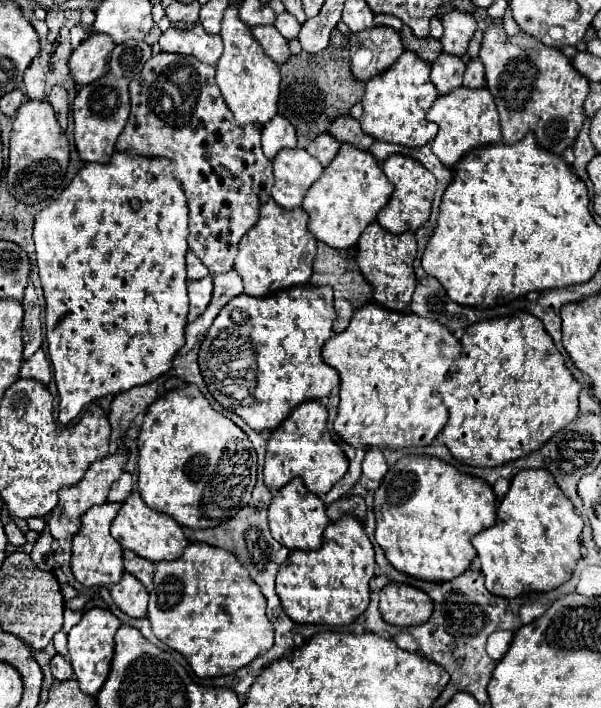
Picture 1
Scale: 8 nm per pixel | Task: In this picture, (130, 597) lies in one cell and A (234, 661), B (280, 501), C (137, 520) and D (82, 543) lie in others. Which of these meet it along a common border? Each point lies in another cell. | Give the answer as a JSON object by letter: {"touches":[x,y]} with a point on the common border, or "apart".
{"A":{"touches":[148,602]},"B":"apart","C":"apart","D":{"touches":[117,582]}}

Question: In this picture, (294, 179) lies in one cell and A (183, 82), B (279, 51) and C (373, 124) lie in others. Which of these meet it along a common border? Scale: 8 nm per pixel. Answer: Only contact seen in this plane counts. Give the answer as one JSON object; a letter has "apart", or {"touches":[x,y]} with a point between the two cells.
{"A":{"touches":[273,178]},"B":"apart","C":"apart"}

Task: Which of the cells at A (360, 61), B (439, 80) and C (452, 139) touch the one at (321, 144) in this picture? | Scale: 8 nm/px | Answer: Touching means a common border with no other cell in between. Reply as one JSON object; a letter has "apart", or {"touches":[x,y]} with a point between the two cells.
{"A":"apart","B":"apart","C":"apart"}

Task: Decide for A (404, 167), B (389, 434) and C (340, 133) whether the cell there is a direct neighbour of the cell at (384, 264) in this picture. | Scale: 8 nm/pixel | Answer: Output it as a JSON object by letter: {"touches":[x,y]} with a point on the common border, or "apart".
{"A":{"touches":[392,232]},"B":{"touches":[389,308]},"C":"apart"}

